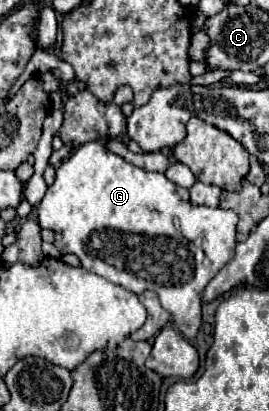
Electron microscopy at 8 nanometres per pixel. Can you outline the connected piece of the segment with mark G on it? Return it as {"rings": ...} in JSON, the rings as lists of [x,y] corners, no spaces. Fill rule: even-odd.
{"rings":[[[90,141],[80,145],[56,169],[56,181],[38,205],[38,223],[56,235],[56,249],[76,255],[86,271],[94,271],[136,295],[144,289],[156,291],[162,307],[172,315],[174,325],[184,337],[192,339],[202,325],[202,291],[234,255],[238,217],[230,209],[192,207],[188,191],[166,179],[164,173],[148,173],[134,167],[120,155],[108,151],[102,141]],[[180,231],[198,231],[198,239],[186,239]]]}

